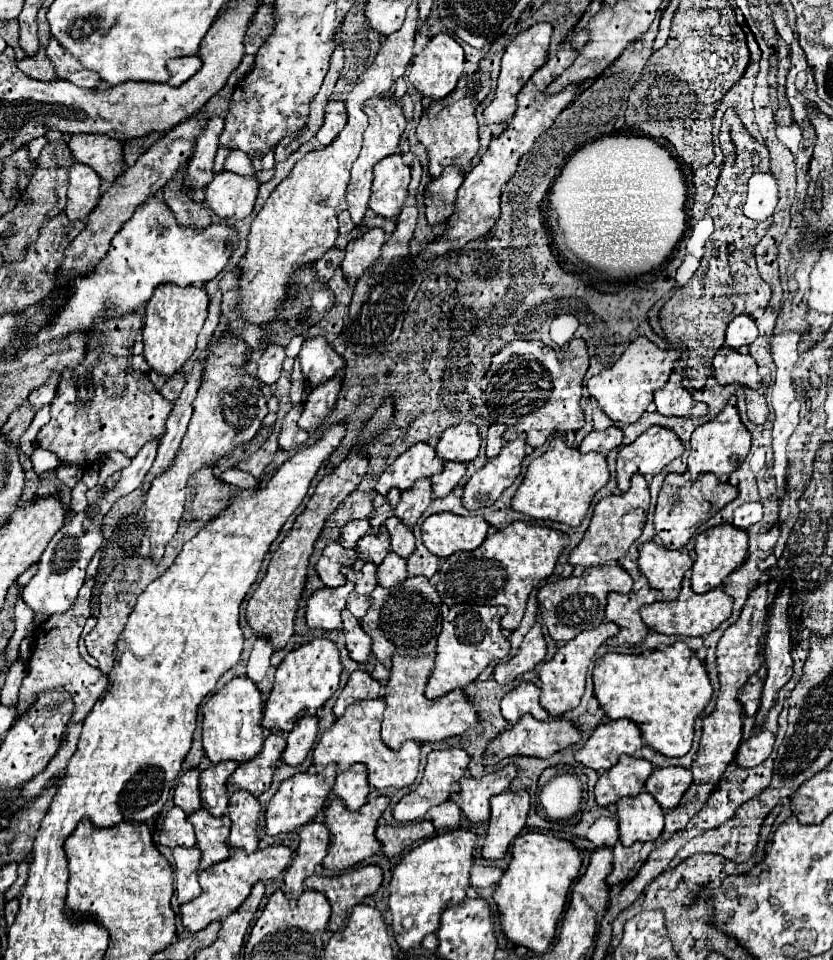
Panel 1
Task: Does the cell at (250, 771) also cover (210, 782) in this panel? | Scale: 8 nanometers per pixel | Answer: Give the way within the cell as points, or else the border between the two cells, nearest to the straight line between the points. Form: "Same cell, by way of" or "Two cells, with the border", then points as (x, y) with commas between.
Two cells, with the border (230, 795), (227, 792), (226, 783), (229, 779), (229, 776), (237, 769), (238, 763)

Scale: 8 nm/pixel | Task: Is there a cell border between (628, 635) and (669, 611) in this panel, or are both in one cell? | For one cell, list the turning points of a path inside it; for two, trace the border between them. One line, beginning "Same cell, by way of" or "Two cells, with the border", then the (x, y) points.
Two cells, with the border (646, 606), (640, 609), (640, 615), (643, 619), (643, 622), (645, 622), (645, 624), (647, 624), (647, 626), (650, 629)

